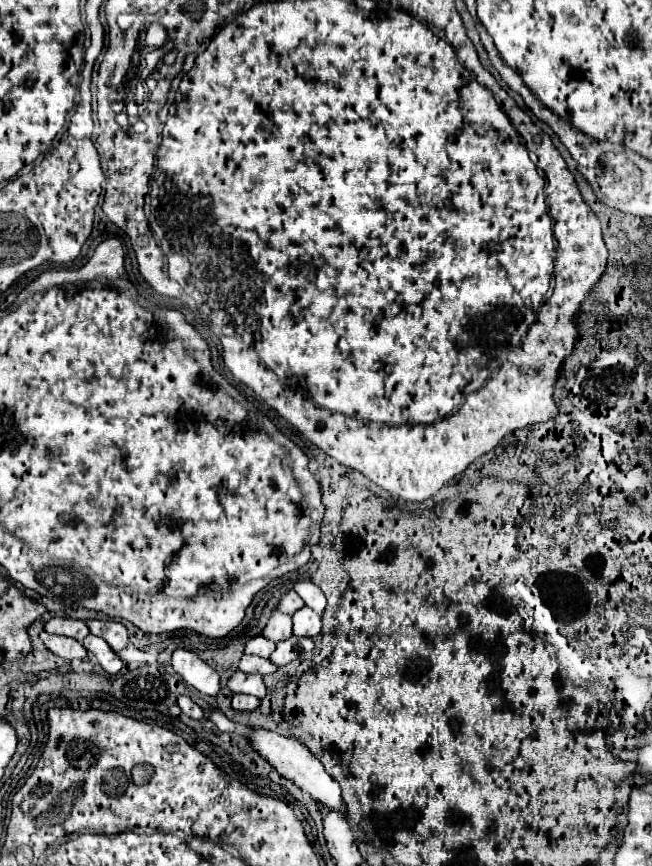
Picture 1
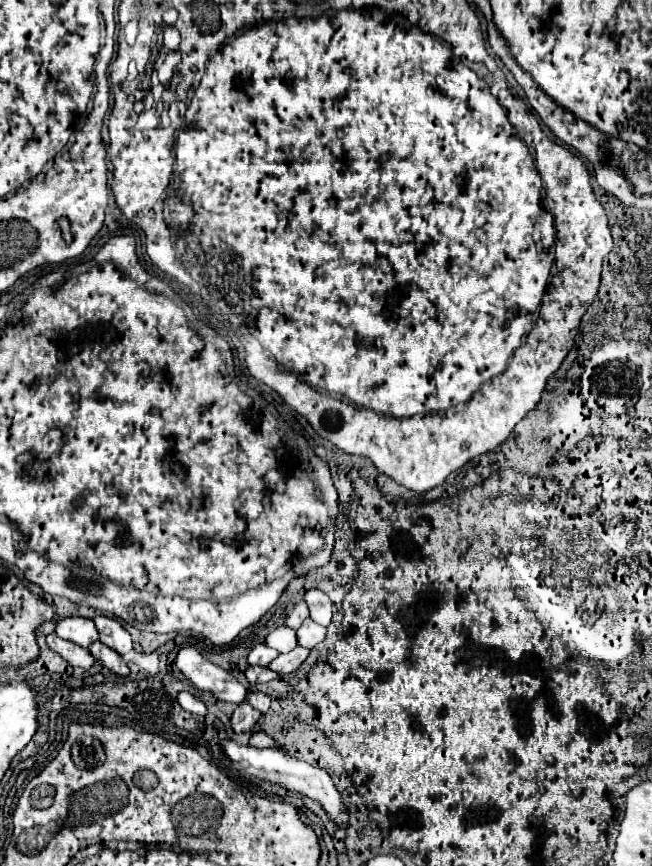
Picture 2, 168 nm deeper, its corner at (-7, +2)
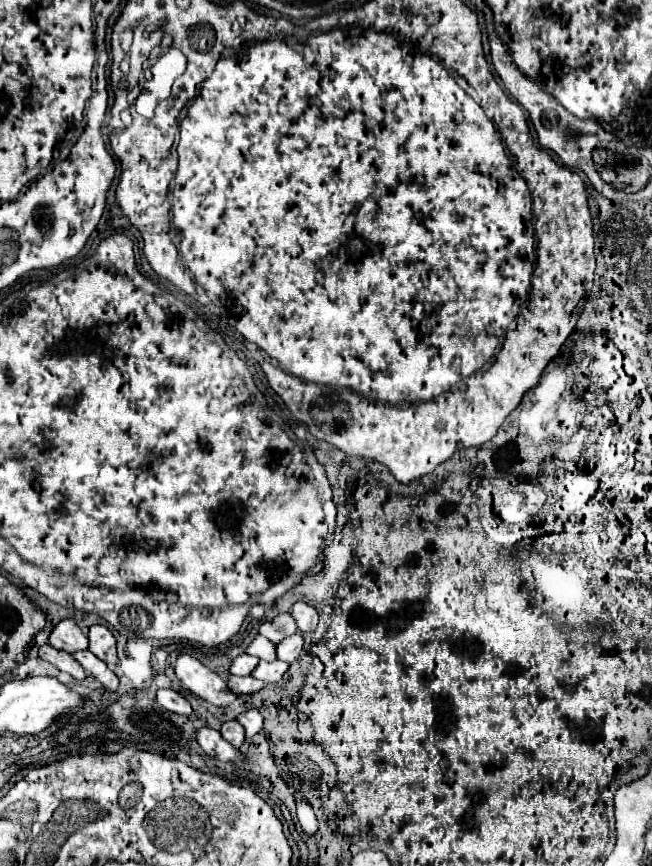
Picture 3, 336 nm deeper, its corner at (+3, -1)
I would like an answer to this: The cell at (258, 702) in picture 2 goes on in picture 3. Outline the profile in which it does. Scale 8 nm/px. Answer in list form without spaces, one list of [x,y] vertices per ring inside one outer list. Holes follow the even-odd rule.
[[[250,708],[250,710],[242,712],[236,720],[246,728],[248,738],[252,738],[254,734],[258,734],[262,730],[262,714],[256,708]]]

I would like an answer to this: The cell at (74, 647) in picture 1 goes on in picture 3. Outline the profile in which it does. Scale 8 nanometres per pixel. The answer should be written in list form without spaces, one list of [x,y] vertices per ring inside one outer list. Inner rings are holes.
[[[50,644],[40,646],[40,658],[46,660],[46,662],[50,662],[50,664],[54,664],[60,672],[68,672],[76,680],[84,680],[86,678],[84,668],[80,668],[80,664],[76,664],[76,660],[74,660],[72,654],[62,652],[62,650],[56,650]]]

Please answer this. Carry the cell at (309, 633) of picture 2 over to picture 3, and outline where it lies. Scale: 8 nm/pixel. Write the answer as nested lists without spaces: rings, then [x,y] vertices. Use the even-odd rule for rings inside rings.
[[[292,634],[292,636],[284,638],[284,640],[278,644],[278,648],[276,648],[278,658],[284,660],[284,662],[290,662],[290,664],[292,664],[292,662],[300,656],[302,646],[304,646],[304,638],[302,638],[300,634]]]

